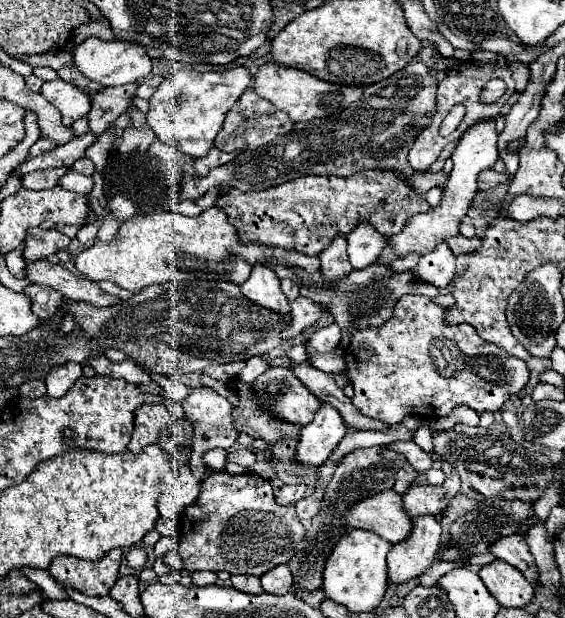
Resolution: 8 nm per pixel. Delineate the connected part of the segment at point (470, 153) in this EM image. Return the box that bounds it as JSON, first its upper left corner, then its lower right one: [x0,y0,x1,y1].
[389,119,499,257]

